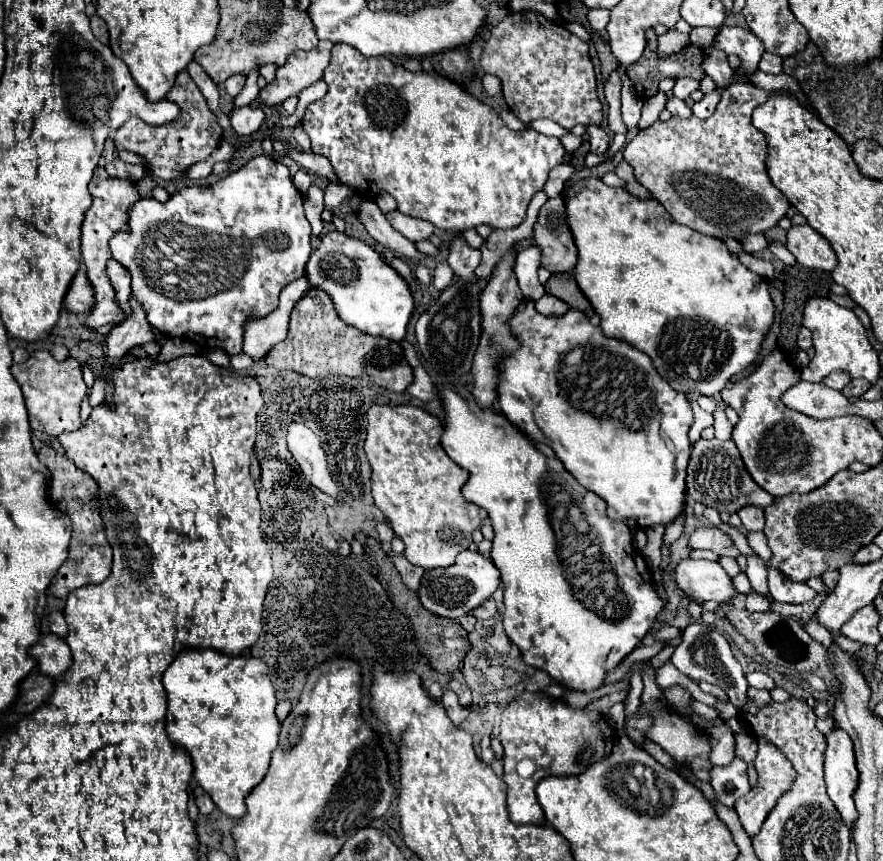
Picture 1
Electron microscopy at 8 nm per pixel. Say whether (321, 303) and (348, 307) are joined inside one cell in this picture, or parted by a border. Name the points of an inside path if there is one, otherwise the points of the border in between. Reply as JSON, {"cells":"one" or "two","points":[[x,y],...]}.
{"cells":"two","points":[[311,288],[321,289],[330,296],[338,317],[344,323],[359,329],[362,333],[400,342]]}

